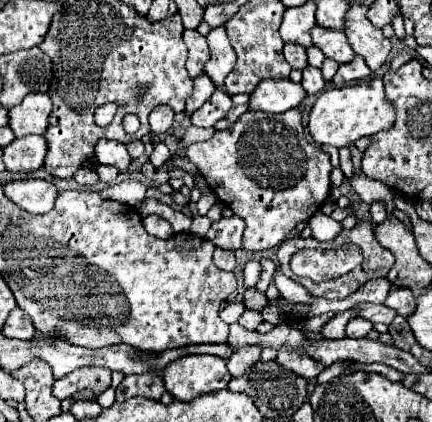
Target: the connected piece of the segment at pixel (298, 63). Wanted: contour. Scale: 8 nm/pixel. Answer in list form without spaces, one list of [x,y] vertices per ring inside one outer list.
[[[286,43],[284,45],[284,57],[290,63],[292,69],[304,69],[306,63],[306,49],[302,45],[294,45],[294,43]]]

